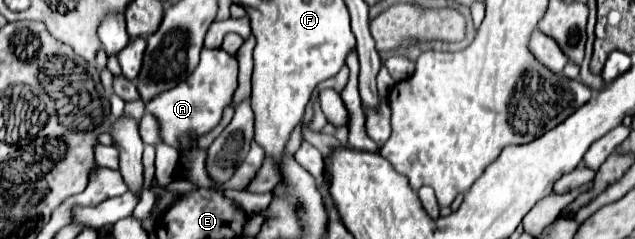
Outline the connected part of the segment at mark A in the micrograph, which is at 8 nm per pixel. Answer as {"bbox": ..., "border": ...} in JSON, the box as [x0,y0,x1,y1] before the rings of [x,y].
{"bbox":[146,47,238,147],"border":[[[204,47],[196,71],[192,71],[192,75],[184,83],[156,95],[156,99],[152,99],[146,105],[146,109],[152,115],[156,115],[160,123],[162,141],[172,147],[178,147],[186,145],[190,135],[200,137],[218,125],[222,111],[232,101],[236,87],[238,87],[238,61],[228,53],[224,53],[222,49]]]}

